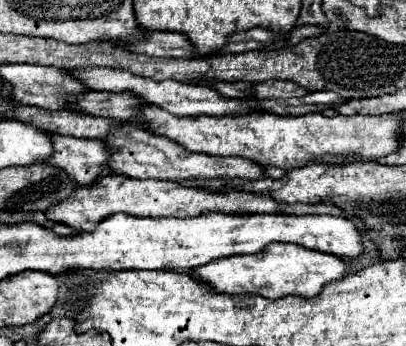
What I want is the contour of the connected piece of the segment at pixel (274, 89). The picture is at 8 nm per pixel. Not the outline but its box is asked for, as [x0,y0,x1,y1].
[255,79,307,99]

